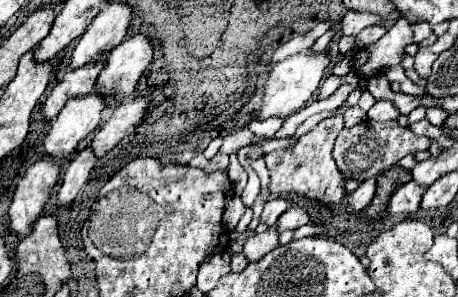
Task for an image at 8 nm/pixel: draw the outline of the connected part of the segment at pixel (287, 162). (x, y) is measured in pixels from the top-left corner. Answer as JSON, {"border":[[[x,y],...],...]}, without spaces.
{"border":[[[343,115],[329,117],[329,119],[323,119],[321,123],[317,123],[317,127],[311,129],[309,133],[299,137],[297,145],[291,151],[281,149],[281,151],[267,153],[265,163],[267,163],[269,175],[271,175],[269,193],[273,197],[279,197],[283,193],[297,193],[297,195],[303,195],[307,201],[317,203],[325,209],[343,211],[343,199],[345,199],[343,181],[345,181],[345,177],[339,171],[339,167],[335,165],[335,159],[331,157],[333,143],[341,129],[343,129]]]}

